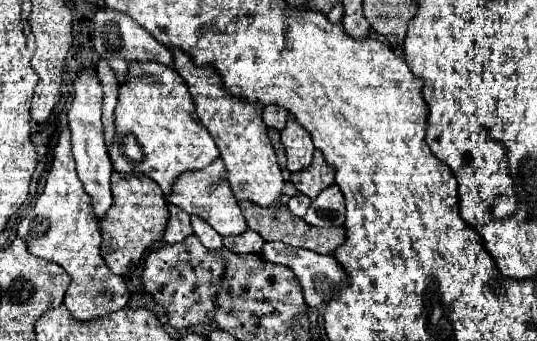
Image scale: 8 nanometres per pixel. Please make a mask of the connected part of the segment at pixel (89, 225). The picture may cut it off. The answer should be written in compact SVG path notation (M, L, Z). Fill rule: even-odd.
M63 128L63 132L59 134L45 190L39 196L35 208L31 208L31 212L21 220L17 234L27 240L31 254L57 262L71 276L71 286L65 294L63 304L77 320L93 320L127 306L129 290L125 280L113 274L99 254L99 218L93 212L89 194L83 190L81 180L77 178L75 160L71 154L69 128Z

